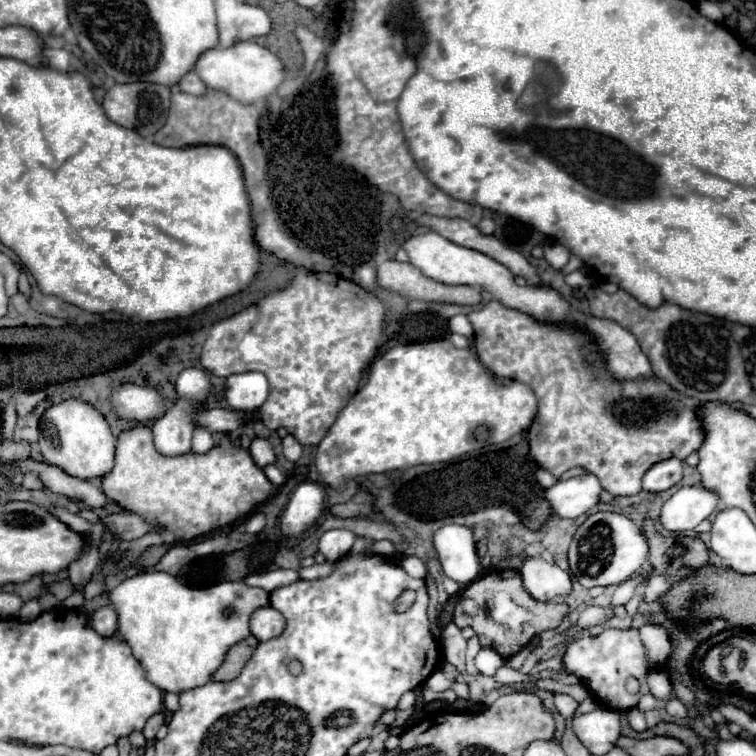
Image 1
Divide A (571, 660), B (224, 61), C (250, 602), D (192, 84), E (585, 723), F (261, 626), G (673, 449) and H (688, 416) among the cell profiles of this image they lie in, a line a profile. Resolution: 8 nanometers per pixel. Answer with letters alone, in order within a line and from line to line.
A
B
C
D
E
F
G H

